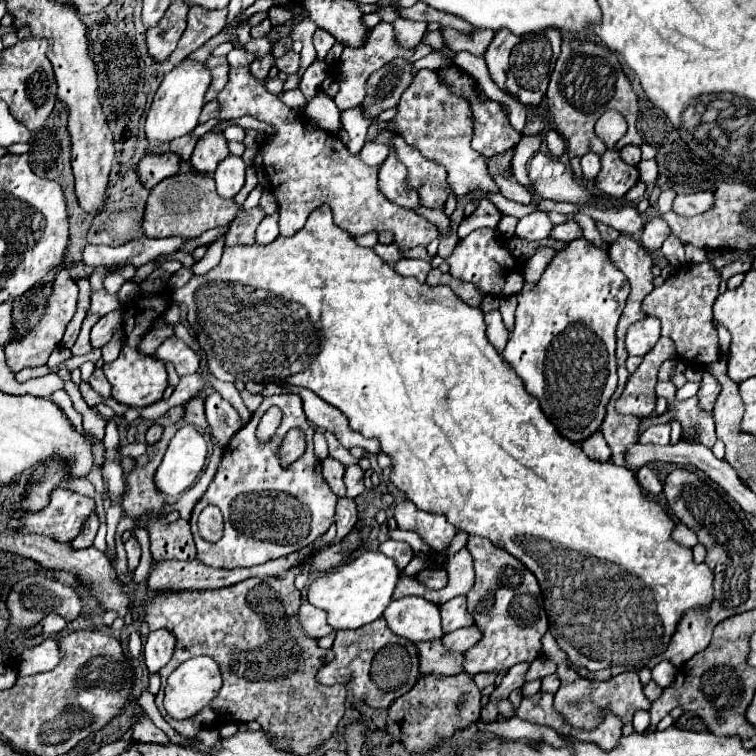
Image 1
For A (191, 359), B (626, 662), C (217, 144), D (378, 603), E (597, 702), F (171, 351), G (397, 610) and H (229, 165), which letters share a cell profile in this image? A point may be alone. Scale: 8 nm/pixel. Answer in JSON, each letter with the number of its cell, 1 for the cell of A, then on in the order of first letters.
{"A":1,"B":2,"C":3,"D":4,"E":5,"F":1,"G":6,"H":7}

